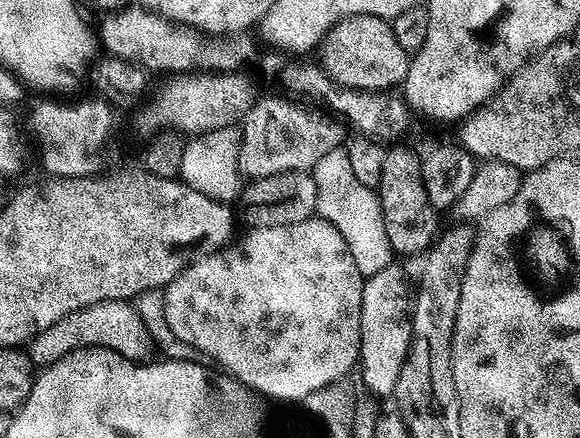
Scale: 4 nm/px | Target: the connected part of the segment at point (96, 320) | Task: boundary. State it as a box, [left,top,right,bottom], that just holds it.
[27,301,155,367]

